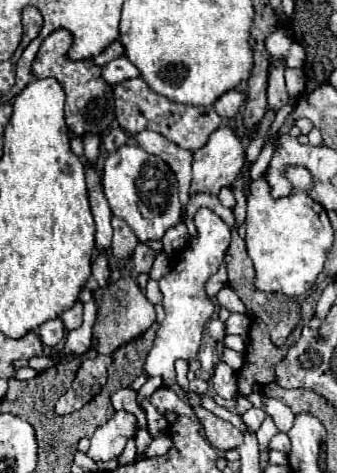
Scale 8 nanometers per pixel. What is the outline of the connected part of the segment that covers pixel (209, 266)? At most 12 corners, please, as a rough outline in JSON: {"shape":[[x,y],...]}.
{"shape":[[212,210],[160,280],[166,318],[144,362],[148,378],[176,382],[176,360],[196,360],[214,304],[230,228]]}

